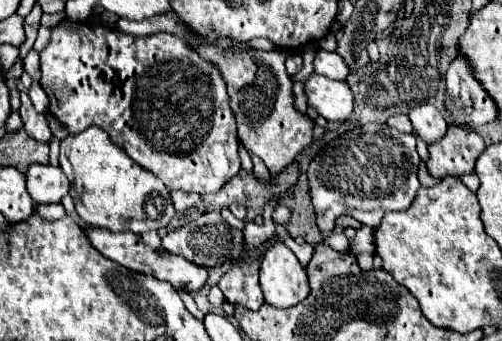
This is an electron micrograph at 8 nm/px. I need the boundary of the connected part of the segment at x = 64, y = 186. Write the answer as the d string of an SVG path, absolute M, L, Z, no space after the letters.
M32 165L26 171L26 187L36 205L58 203L70 189L70 183L60 167Z

